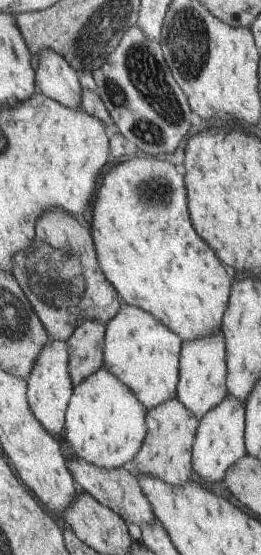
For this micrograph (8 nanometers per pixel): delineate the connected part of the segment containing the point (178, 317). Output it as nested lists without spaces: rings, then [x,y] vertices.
[[[143,153],[124,157],[113,162],[112,168],[103,176],[91,222],[100,266],[123,301],[152,313],[181,336],[183,341],[221,331],[233,283],[220,257],[195,229],[187,187],[179,161],[165,161]]]

